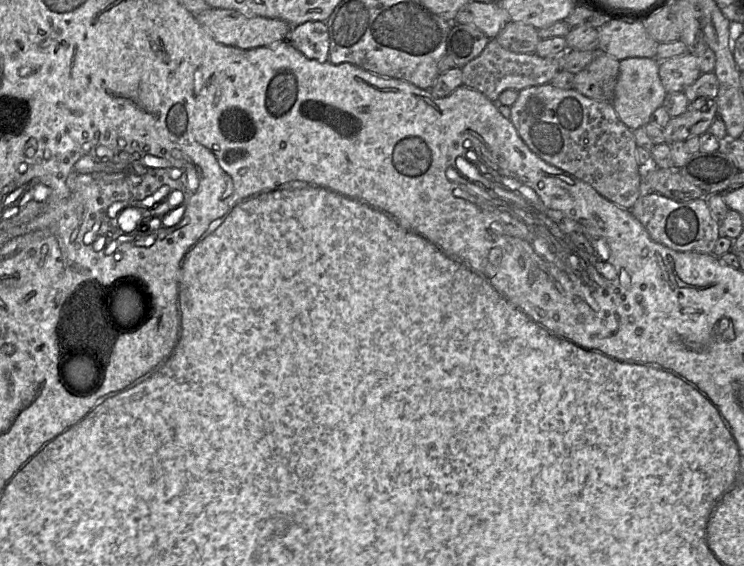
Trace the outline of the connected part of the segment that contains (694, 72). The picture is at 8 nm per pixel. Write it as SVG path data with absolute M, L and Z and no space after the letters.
M690 52L659 62L659 77L667 93L683 92L701 74L698 58Z

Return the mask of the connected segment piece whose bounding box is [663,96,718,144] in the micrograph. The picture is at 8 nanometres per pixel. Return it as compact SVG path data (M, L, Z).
M701 96L690 102L687 110L676 117L671 117L663 128L665 142L671 144L687 140L692 136L706 133L718 116L716 98Z

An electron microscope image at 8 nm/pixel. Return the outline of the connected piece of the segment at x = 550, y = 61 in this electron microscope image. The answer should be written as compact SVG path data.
M490 39L479 56L466 63L462 68L463 85L484 94L496 102L506 89L520 91L524 88L548 84L559 69L559 55L541 57L536 53L515 53L503 48L498 41Z

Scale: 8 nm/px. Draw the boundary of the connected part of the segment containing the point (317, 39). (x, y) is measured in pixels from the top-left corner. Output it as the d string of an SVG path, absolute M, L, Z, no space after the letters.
M309 21L292 27L286 40L308 59L329 60L329 34L325 22Z

